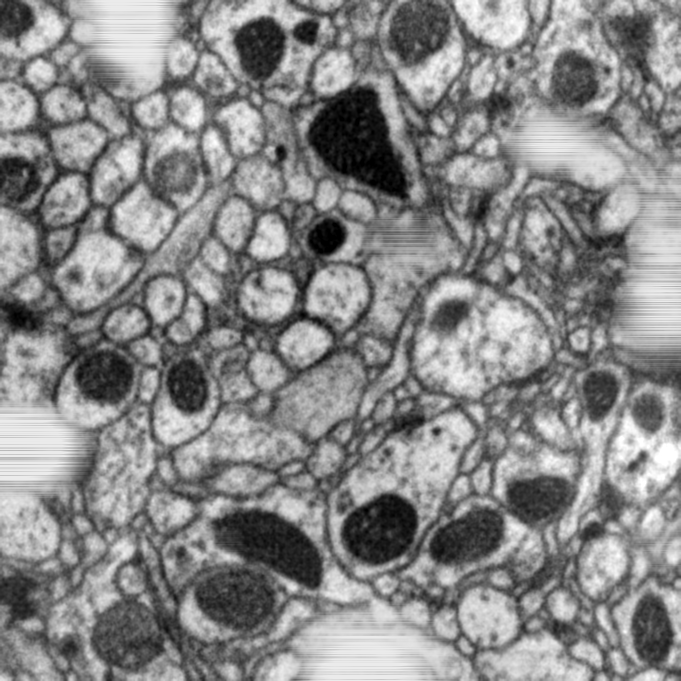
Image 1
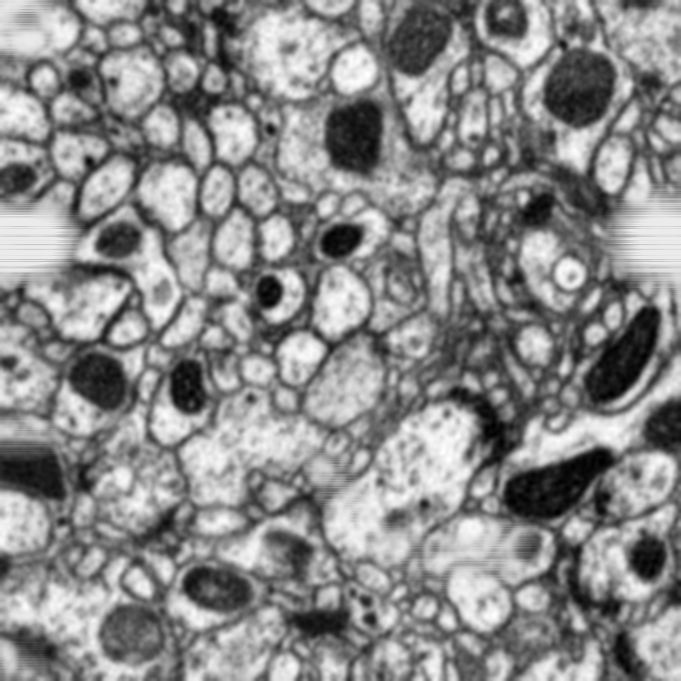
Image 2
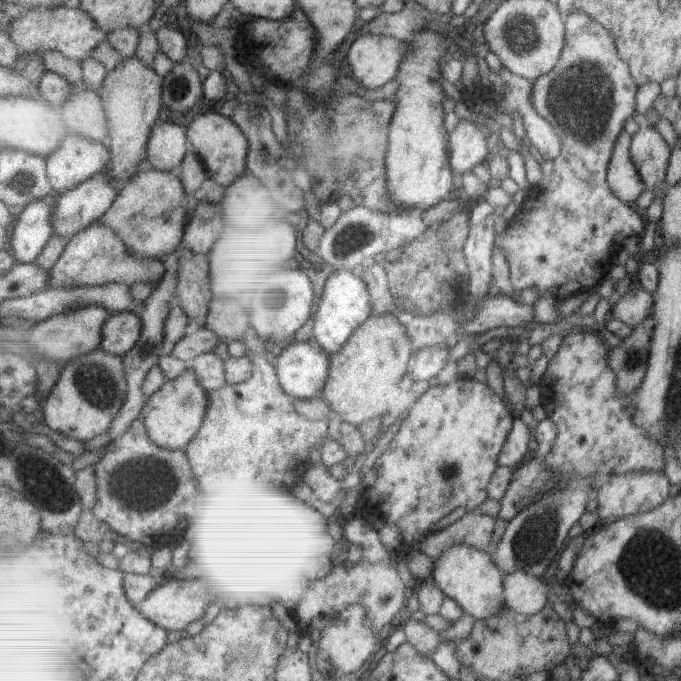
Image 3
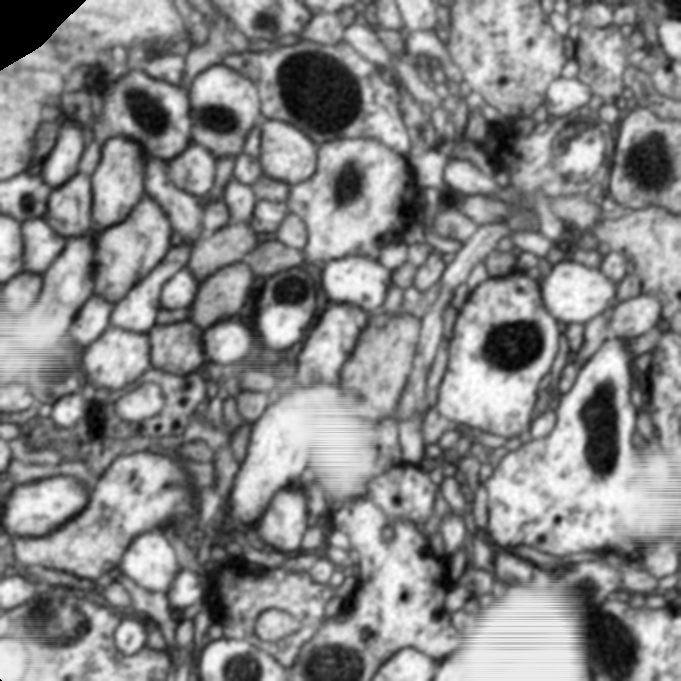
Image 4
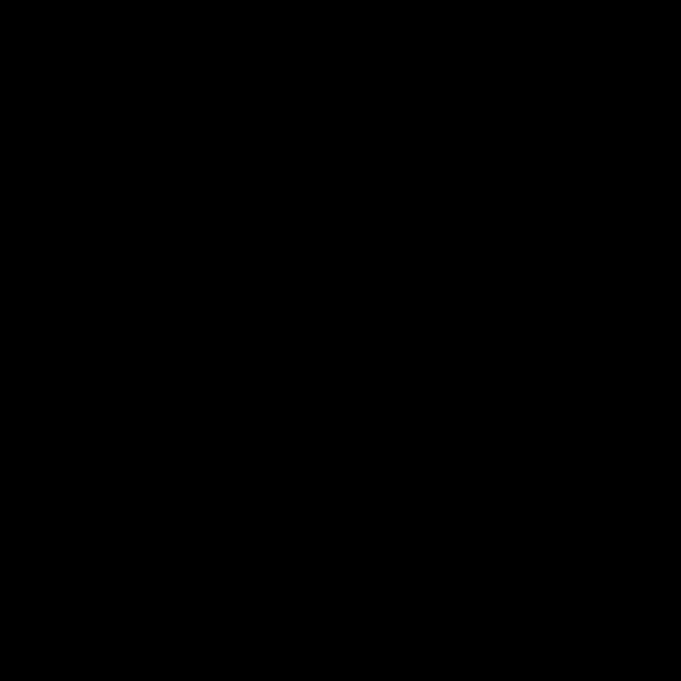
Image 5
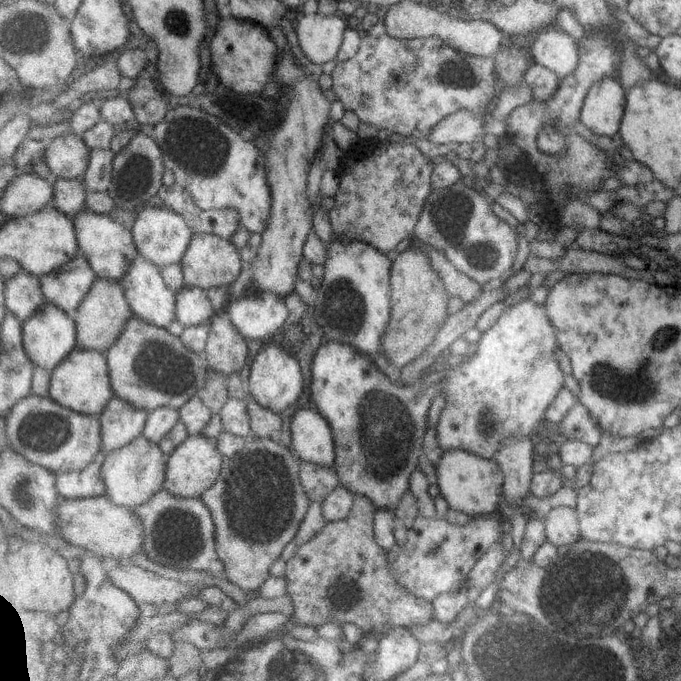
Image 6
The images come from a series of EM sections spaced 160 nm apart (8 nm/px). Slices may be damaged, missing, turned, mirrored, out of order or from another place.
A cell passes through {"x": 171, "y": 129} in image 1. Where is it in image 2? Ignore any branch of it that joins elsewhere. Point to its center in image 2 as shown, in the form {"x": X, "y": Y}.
{"x": 169, "y": 189}

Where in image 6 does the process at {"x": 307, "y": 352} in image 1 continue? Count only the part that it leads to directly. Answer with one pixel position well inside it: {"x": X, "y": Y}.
{"x": 313, "y": 439}

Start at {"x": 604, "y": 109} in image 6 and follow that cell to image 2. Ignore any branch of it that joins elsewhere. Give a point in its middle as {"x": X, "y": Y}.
{"x": 615, "y": 159}

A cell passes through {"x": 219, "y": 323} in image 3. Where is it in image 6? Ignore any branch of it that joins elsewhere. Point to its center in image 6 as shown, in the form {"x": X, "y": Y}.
{"x": 266, "y": 424}

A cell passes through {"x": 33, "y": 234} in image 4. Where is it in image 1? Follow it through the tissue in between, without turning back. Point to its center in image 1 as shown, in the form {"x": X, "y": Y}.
{"x": 78, "y": 147}

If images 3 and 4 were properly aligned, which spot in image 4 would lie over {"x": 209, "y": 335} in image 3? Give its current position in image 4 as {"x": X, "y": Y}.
{"x": 251, "y": 244}

